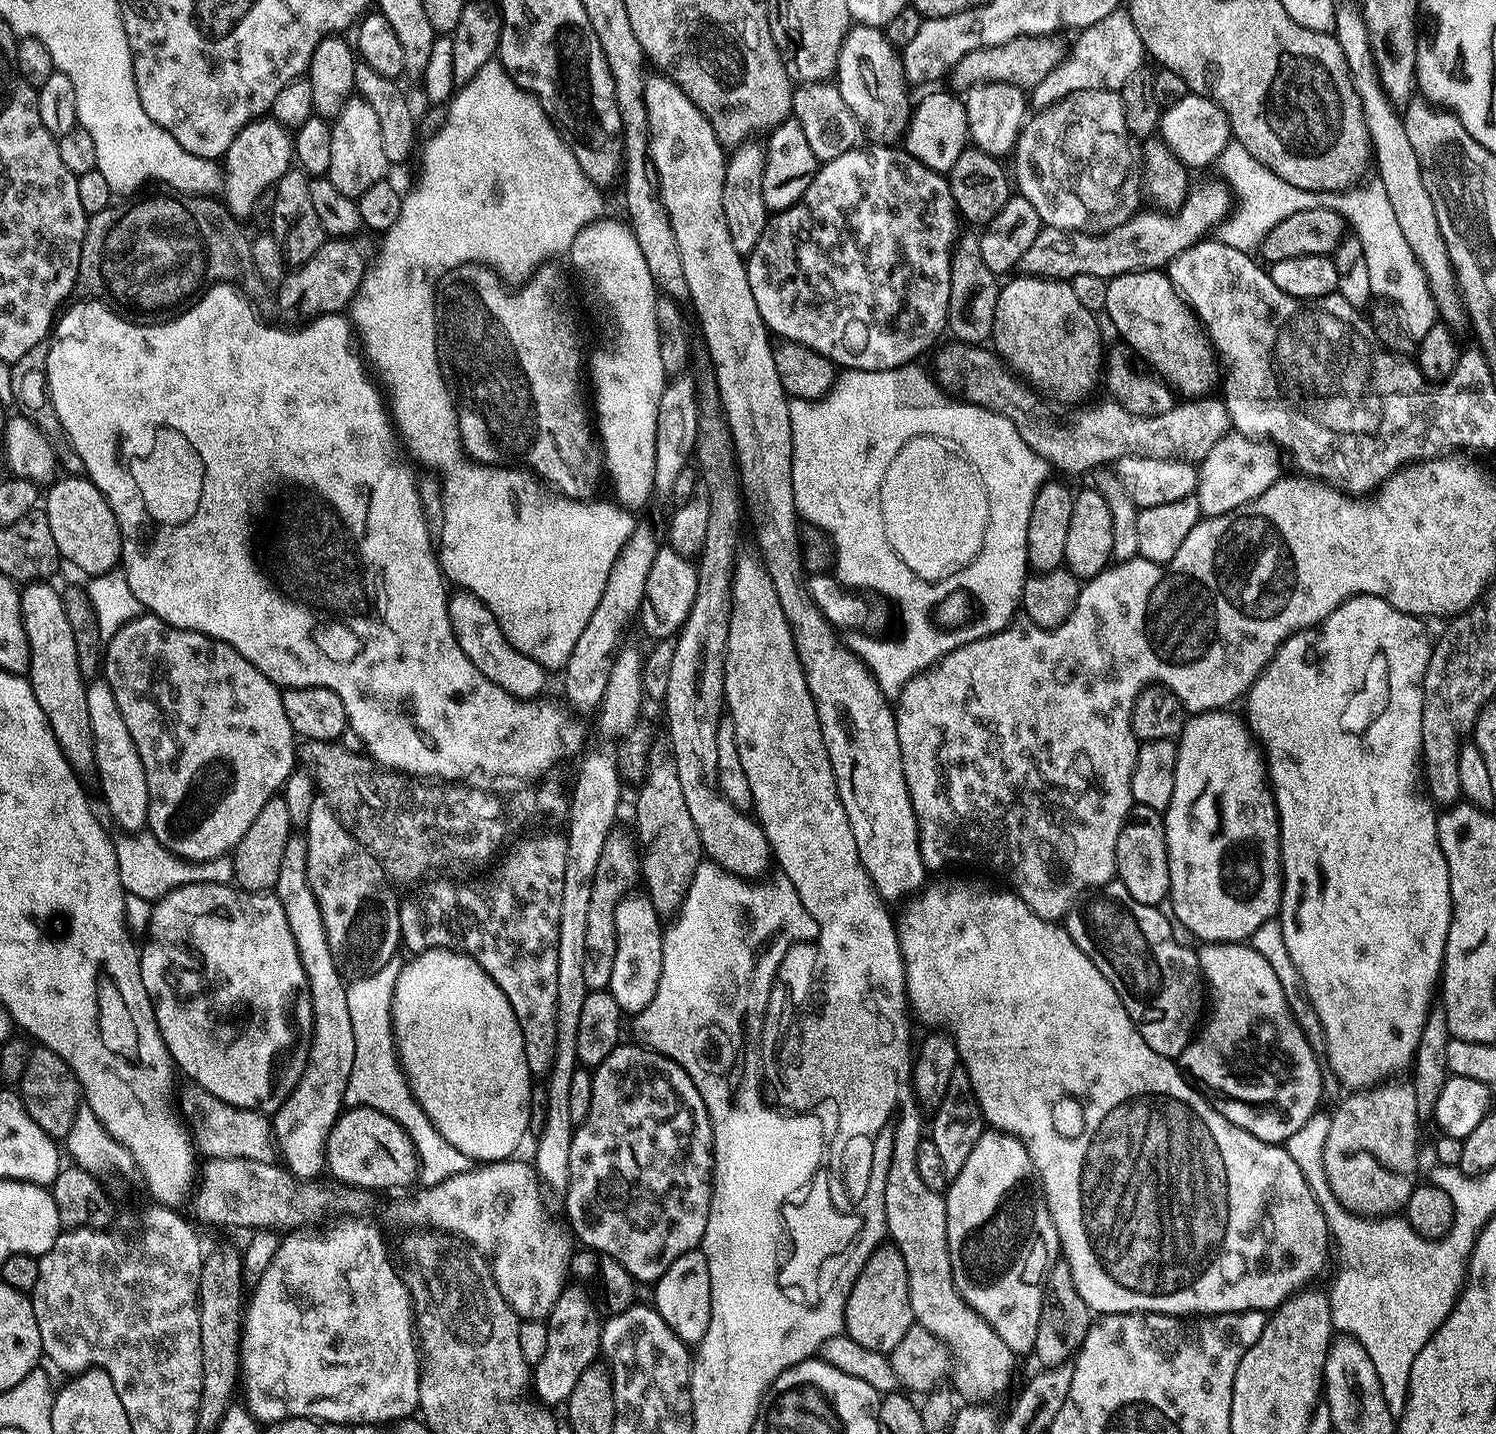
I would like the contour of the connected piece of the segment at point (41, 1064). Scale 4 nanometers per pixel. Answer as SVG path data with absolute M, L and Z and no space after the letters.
M33 1047L30 1062L26 1062L26 1074L18 1082L18 1095L24 1101L24 1109L42 1126L42 1130L60 1142L68 1137L74 1124L76 1111L82 1103L82 1089L76 1075L66 1066L58 1054L49 1048Z

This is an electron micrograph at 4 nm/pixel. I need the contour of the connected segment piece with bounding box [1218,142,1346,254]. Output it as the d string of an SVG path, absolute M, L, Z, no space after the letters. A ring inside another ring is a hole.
M1235 142L1228 143L1226 150L1220 155L1219 168L1219 175L1232 189L1238 205L1228 220L1220 225L1218 239L1226 246L1234 246L1234 250L1255 253L1262 238L1266 238L1266 234L1270 234L1270 230L1274 230L1278 222L1290 218L1290 214L1299 214L1302 210L1315 208L1330 208L1339 213L1344 209L1344 192L1298 190L1298 186L1290 186L1290 182L1278 178L1278 174L1274 174L1270 166L1262 166L1262 162L1258 162L1258 158L1254 158L1254 154L1246 150L1246 146Z

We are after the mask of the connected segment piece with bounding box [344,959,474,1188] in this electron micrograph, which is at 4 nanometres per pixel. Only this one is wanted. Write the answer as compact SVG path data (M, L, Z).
M394 959L386 962L382 970L374 970L374 974L369 976L357 976L348 984L346 1003L350 1009L350 1022L354 1026L354 1070L350 1070L350 1082L346 1082L344 1102L348 1108L369 1108L386 1114L386 1118L394 1118L394 1122L406 1132L413 1150L416 1151L419 1183L429 1188L452 1176L470 1171L474 1167L474 1162L469 1156L462 1154L462 1150L454 1150L454 1146L450 1146L450 1142L446 1142L446 1138L438 1134L438 1130L430 1122L430 1118L424 1113L420 1103L414 1098L412 1087L408 1084L408 1077L404 1074L404 1067L400 1064L396 1035L392 1032L392 999L401 967L401 961Z

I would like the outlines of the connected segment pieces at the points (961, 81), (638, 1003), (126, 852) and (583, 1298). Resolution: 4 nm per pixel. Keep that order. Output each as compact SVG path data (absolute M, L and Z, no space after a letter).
M1059 35L1050 36L1019 36L1005 44L990 46L989 48L979 48L962 58L952 68L950 73L951 87L967 90L973 86L981 84L993 84L996 81L1005 81L1014 84L1019 88L1031 90L1036 87L1054 66L1058 66L1064 61L1066 55L1066 44L1060 41Z
M647 894L636 895L621 897L614 910L614 970L610 973L606 989L624 1014L635 1014L650 1006L650 998L654 998L654 990L658 988L658 978L662 974L662 917L654 910L652 899Z
M144 830L139 834L124 834L115 841L118 858L118 878L122 882L125 893L137 895L151 902L163 900L164 896L187 884L232 884L232 861L228 856L220 856L217 860L191 862L175 856L162 842L158 842L151 832Z
M565 1287L558 1302L554 1302L552 1312L546 1317L546 1352L534 1366L536 1392L548 1404L563 1405L567 1402L570 1390L574 1390L574 1382L578 1382L580 1375L593 1367L600 1356L601 1313L595 1303L589 1300L587 1293L576 1288Z

